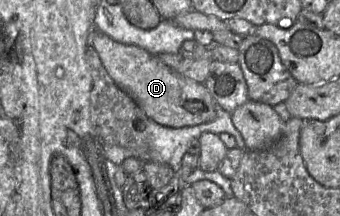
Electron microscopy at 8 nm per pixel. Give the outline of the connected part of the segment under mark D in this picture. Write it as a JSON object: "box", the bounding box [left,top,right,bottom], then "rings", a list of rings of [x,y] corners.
{"box":[89,28,216,128],"rings":[[[96,28],[90,33],[89,45],[96,50],[114,82],[135,100],[149,119],[166,127],[182,128],[216,118],[216,102],[206,86],[167,66],[159,55],[136,45],[117,42]]]}

